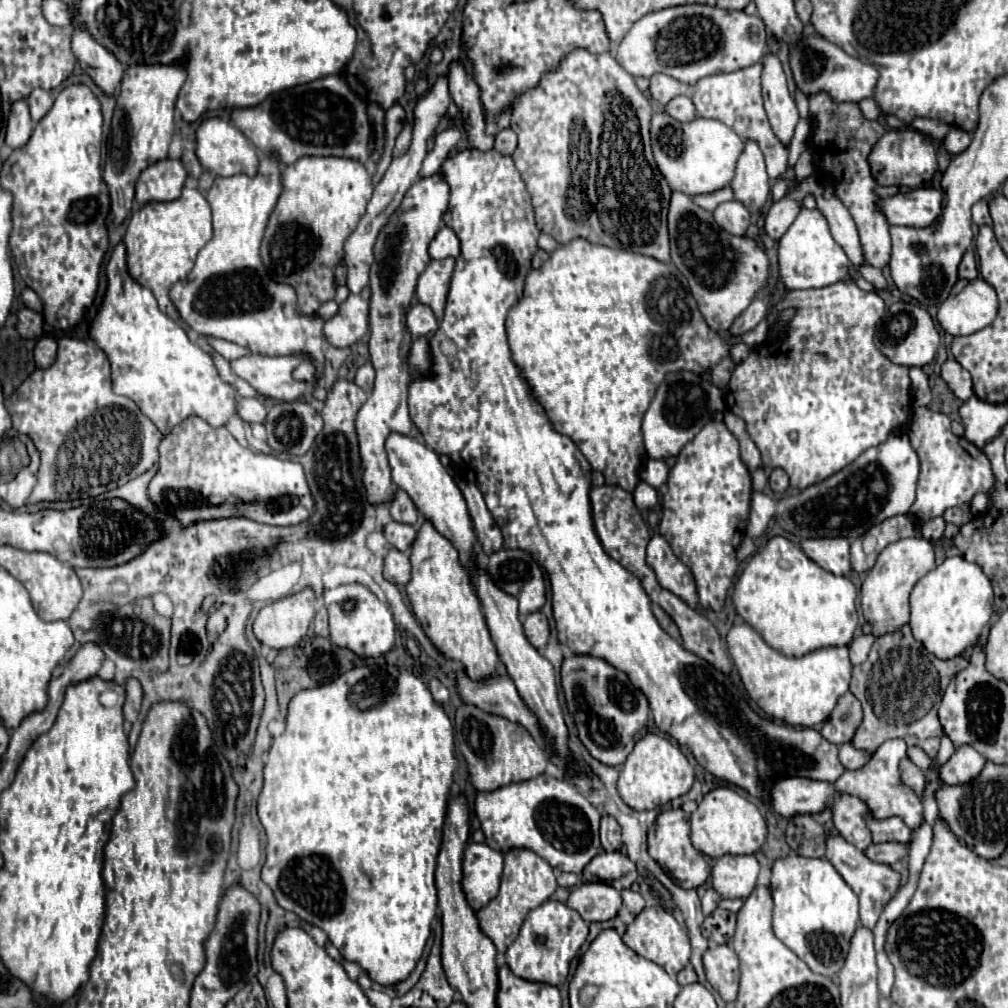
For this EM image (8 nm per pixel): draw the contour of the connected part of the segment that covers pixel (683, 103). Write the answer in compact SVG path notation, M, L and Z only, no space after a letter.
M676 97L666 105L666 113L672 115L678 121L694 121L696 119L696 107L692 99L688 97Z

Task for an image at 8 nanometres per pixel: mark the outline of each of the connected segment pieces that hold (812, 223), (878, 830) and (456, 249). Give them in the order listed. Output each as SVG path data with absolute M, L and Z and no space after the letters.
M802 209L796 221L788 227L784 237L780 239L778 247L778 265L782 283L790 289L814 289L814 287L828 287L848 277L850 259L846 251L834 241L830 235L828 223L824 215L814 209Z
M872 815L868 817L868 827L872 831L872 839L874 843L882 843L882 841L900 841L900 843L908 843L912 837L912 831L904 825L902 819L890 817L884 821L876 821L872 819Z
M442 227L434 241L430 243L430 257L432 259L446 259L460 255L460 241L450 227Z

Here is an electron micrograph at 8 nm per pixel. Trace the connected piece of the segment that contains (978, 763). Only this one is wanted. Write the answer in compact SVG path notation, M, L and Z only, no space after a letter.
M958 747L946 765L940 767L938 775L944 785L964 785L980 775L986 759L974 747Z

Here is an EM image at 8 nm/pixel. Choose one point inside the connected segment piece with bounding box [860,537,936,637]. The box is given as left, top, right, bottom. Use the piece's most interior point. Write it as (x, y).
(885, 591)

